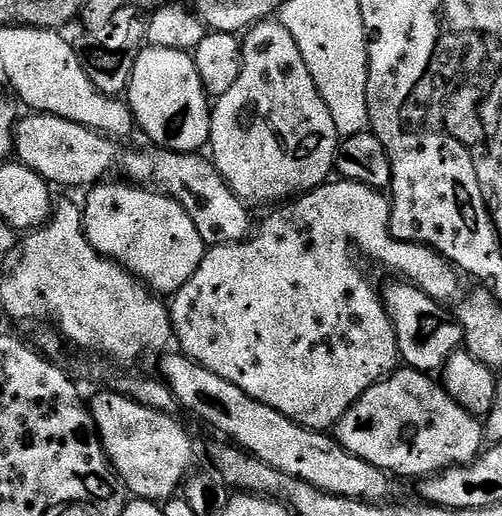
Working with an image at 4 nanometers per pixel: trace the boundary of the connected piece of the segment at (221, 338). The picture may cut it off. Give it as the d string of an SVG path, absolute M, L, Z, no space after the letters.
M336 178L277 208L280 209L273 216L268 216L261 222L256 237L254 237L254 232L251 238L237 240L230 244L218 244L205 251L202 262L190 278L190 282L186 282L186 286L182 286L171 297L170 311L174 340L178 348L180 344L179 351L183 355L198 361L202 366L206 366L214 374L218 374L218 378L226 378L226 382L234 382L234 386L238 386L238 390L246 390L246 394L250 394L250 398L278 410L283 416L290 418L296 424L301 424L304 428L312 428L315 432L328 432L335 429L336 424L346 414L346 410L350 410L350 406L354 406L354 402L358 402L361 394L370 390L370 386L374 386L379 380L391 376L398 368L394 326L390 322L388 311L384 308L384 301L378 288L375 288L364 277L363 270L356 265L356 260L352 257L352 244L357 244L366 255L373 256L376 260L384 260L385 266L393 268L396 272L401 272L404 275L401 277L406 278L407 283L417 284L423 292L430 294L430 298L441 302L449 302L448 300L452 299L455 301L461 295L460 279L462 276L455 264L450 263L446 257L441 256L428 245L403 244L401 240L393 238L392 233L388 231L388 223L392 213L389 197L383 191L365 184Z

